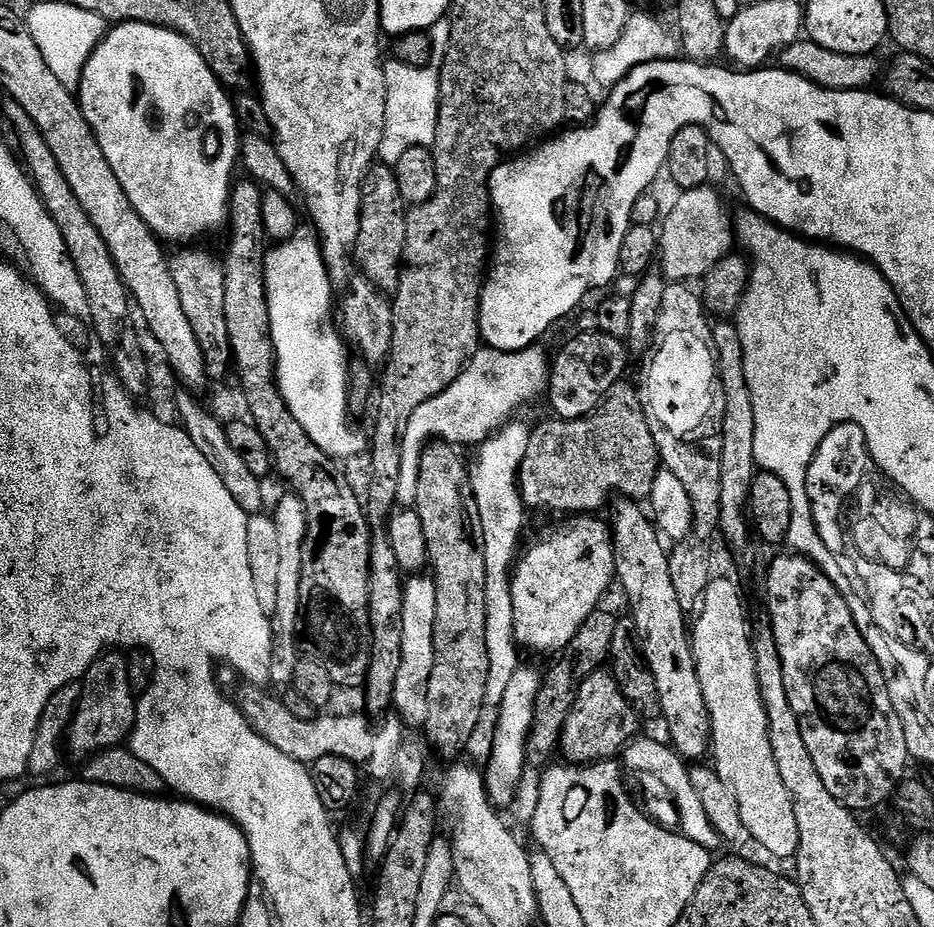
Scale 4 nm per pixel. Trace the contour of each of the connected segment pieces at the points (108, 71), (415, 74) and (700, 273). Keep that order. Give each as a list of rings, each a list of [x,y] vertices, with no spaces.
[[[140,22],[117,23],[112,29],[101,40],[100,45],[89,58],[88,65],[84,67],[84,77],[78,85],[80,108],[84,111],[84,117],[90,122],[90,126],[98,138],[98,144],[102,146],[102,152],[106,154],[106,160],[110,162],[110,168],[114,170],[123,189],[126,190],[131,204],[138,210],[139,216],[147,222],[152,232],[161,241],[167,243],[193,243],[197,241],[194,239],[223,225],[225,227],[230,218],[231,191],[236,176],[234,170],[239,165],[240,141],[242,139],[242,129],[236,116],[235,103],[229,91],[219,81],[197,47],[181,33],[162,26]]]
[[[392,58],[384,65],[388,97],[386,122],[378,153],[379,163],[395,166],[406,150],[432,148],[440,121],[440,70],[439,67],[415,68]]]
[[[712,186],[690,188],[679,194],[681,196],[673,202],[672,209],[669,212],[667,209],[658,232],[658,268],[668,282],[700,282],[710,270],[714,270],[714,266],[718,266],[718,262],[722,262],[724,256],[733,251],[734,216],[733,213],[728,213],[723,198],[712,189]]]

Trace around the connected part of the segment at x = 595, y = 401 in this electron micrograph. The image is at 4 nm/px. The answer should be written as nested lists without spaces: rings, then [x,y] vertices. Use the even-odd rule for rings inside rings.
[[[589,330],[576,336],[551,361],[548,378],[547,399],[552,399],[552,408],[562,420],[577,420],[588,416],[598,407],[601,399],[615,384],[625,379],[624,371],[630,362],[625,341],[605,332]]]

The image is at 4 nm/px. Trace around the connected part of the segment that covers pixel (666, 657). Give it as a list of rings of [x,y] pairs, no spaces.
[[[620,498],[615,504],[616,513],[610,519],[610,531],[612,547],[616,550],[618,584],[624,587],[628,595],[628,604],[632,607],[630,619],[638,637],[638,647],[657,682],[661,717],[663,722],[668,723],[667,739],[684,760],[703,761],[700,759],[709,755],[712,746],[712,718],[702,694],[702,686],[698,682],[690,620],[678,602],[678,593],[670,579],[669,549],[653,517],[645,509],[644,513],[637,501]]]

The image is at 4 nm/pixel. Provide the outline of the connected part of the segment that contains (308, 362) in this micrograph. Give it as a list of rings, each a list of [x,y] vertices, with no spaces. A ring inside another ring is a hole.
[[[297,234],[269,247],[266,278],[280,391],[313,442],[326,455],[344,462],[347,456],[356,456],[363,448],[365,451],[366,436],[355,432],[348,421],[350,356],[344,353],[346,344],[334,323],[334,289],[319,239]]]

